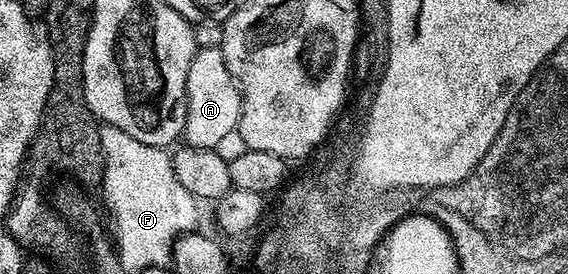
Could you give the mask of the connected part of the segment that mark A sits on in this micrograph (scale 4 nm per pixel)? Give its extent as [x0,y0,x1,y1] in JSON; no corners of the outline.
[180,48,242,149]

